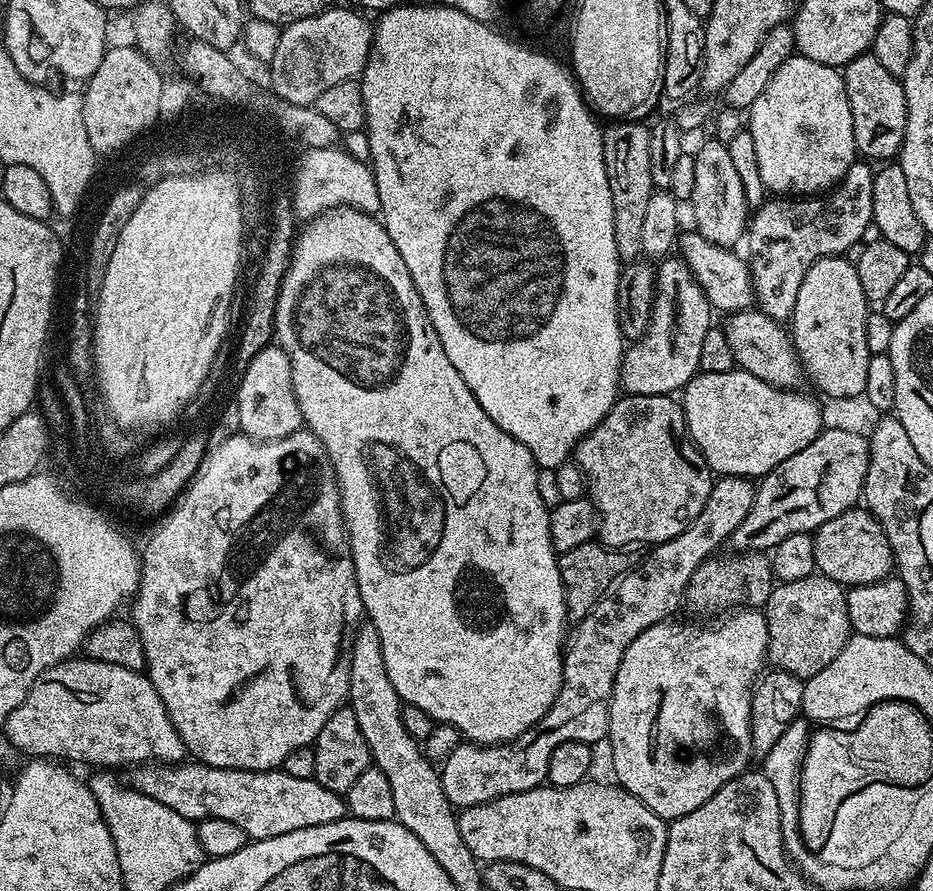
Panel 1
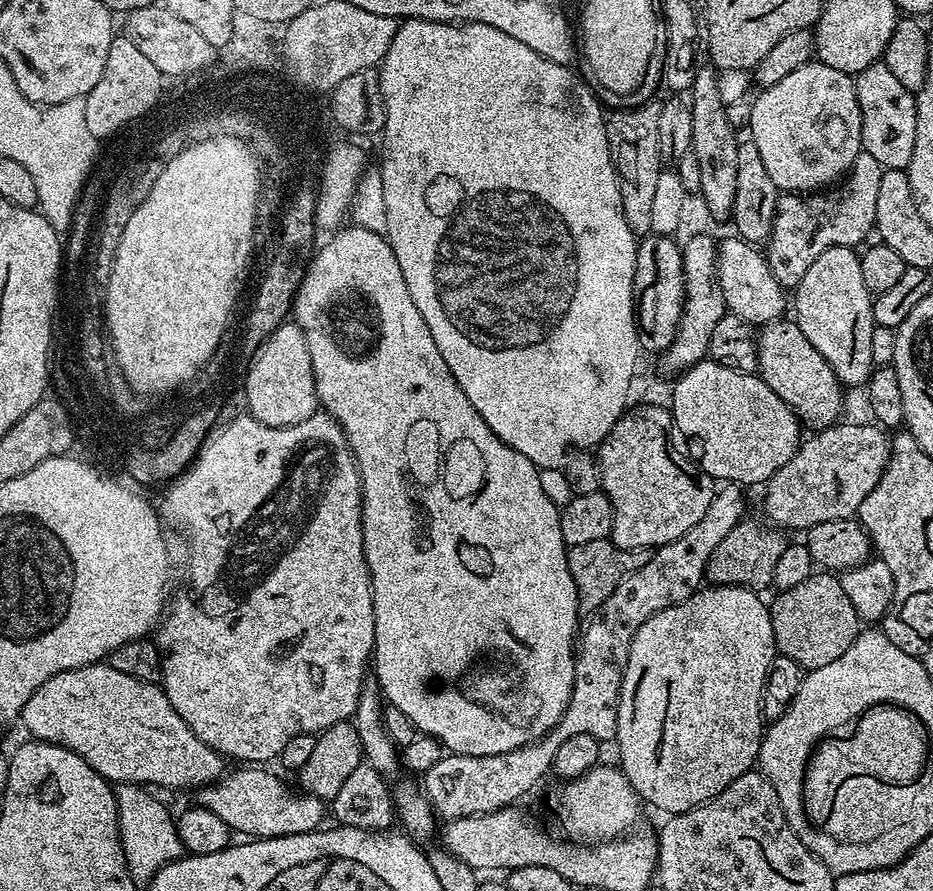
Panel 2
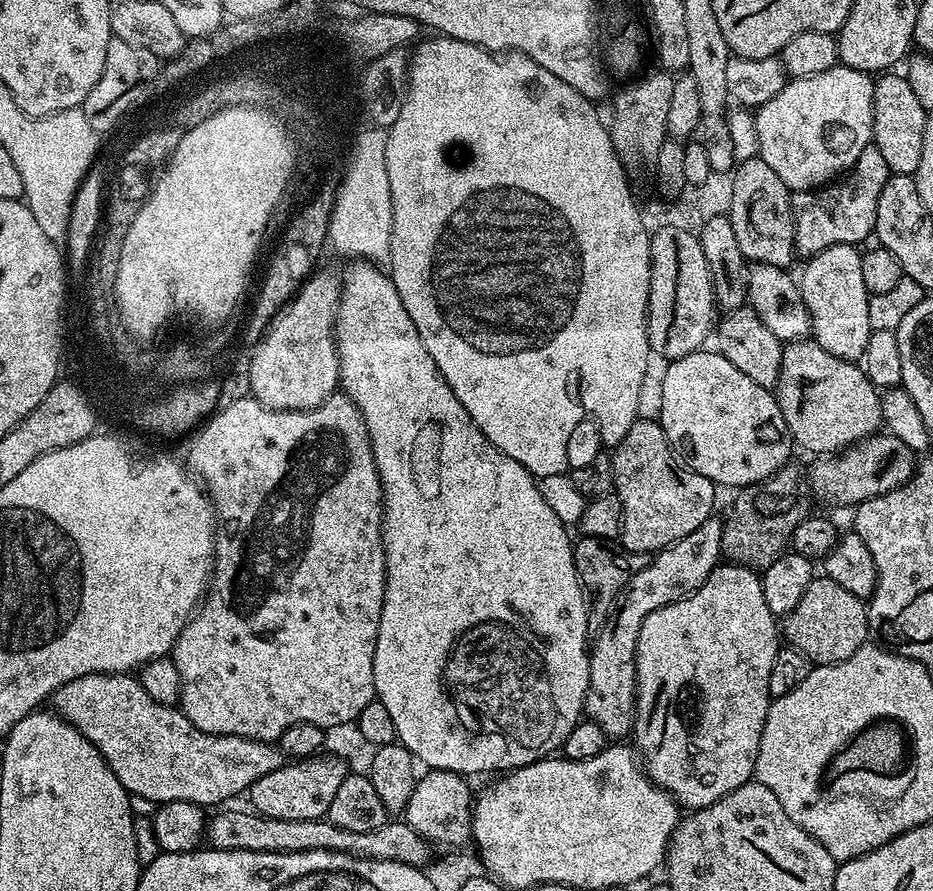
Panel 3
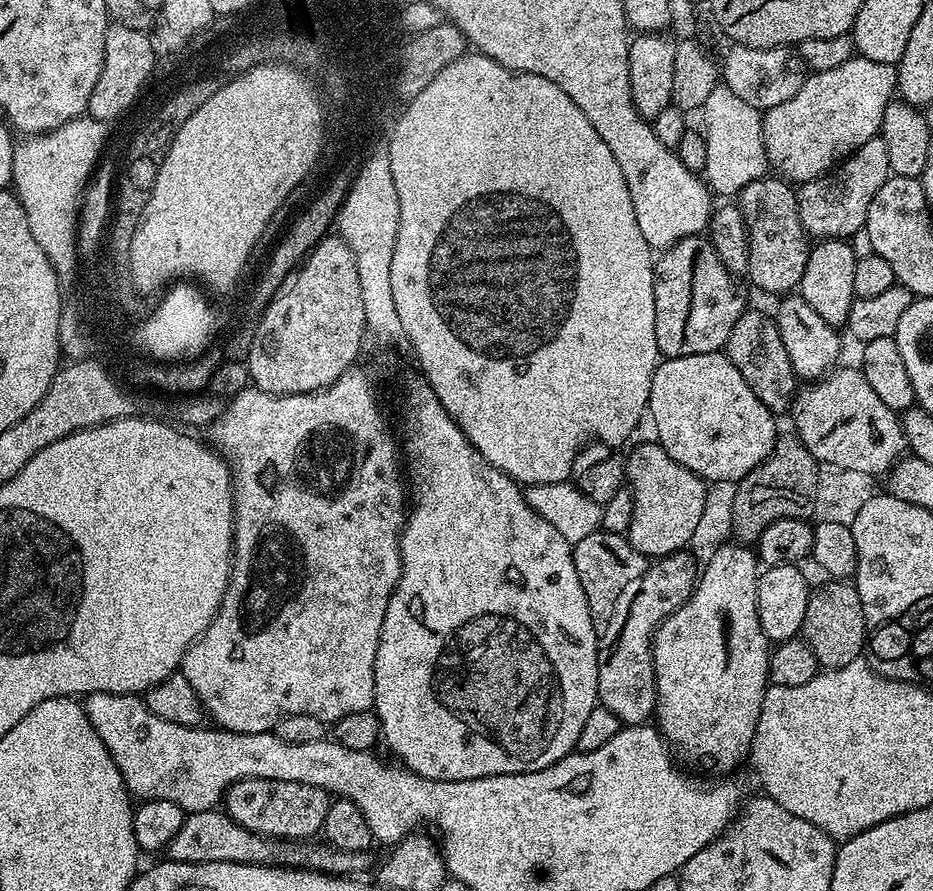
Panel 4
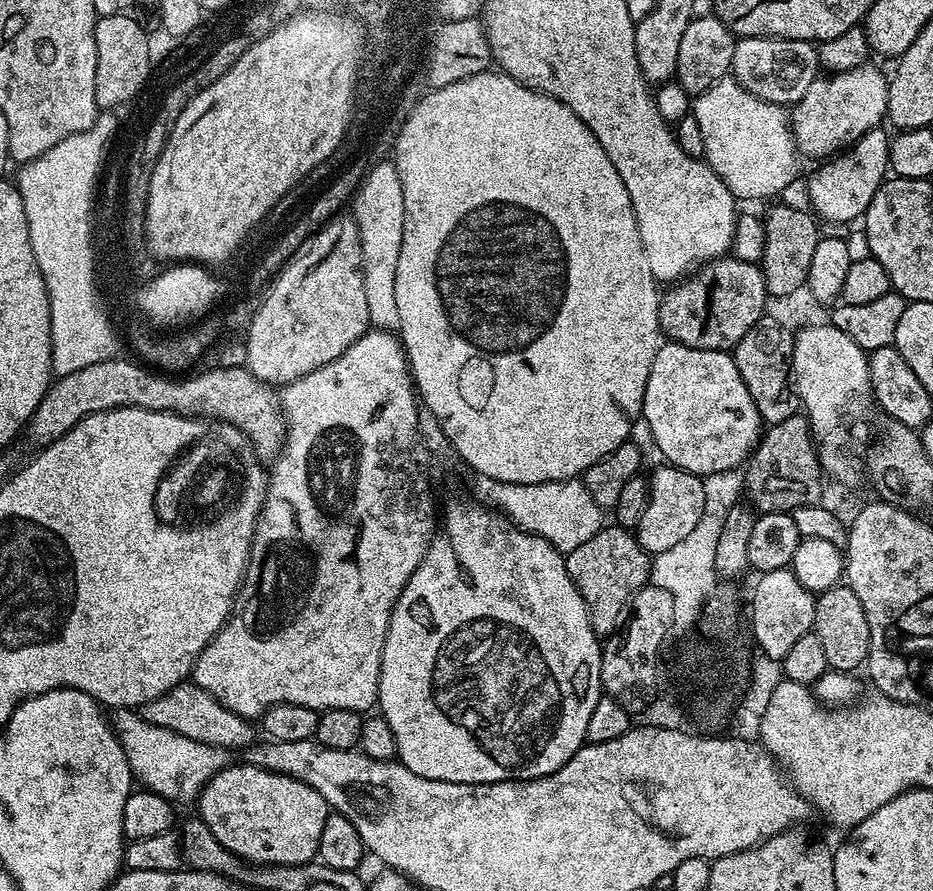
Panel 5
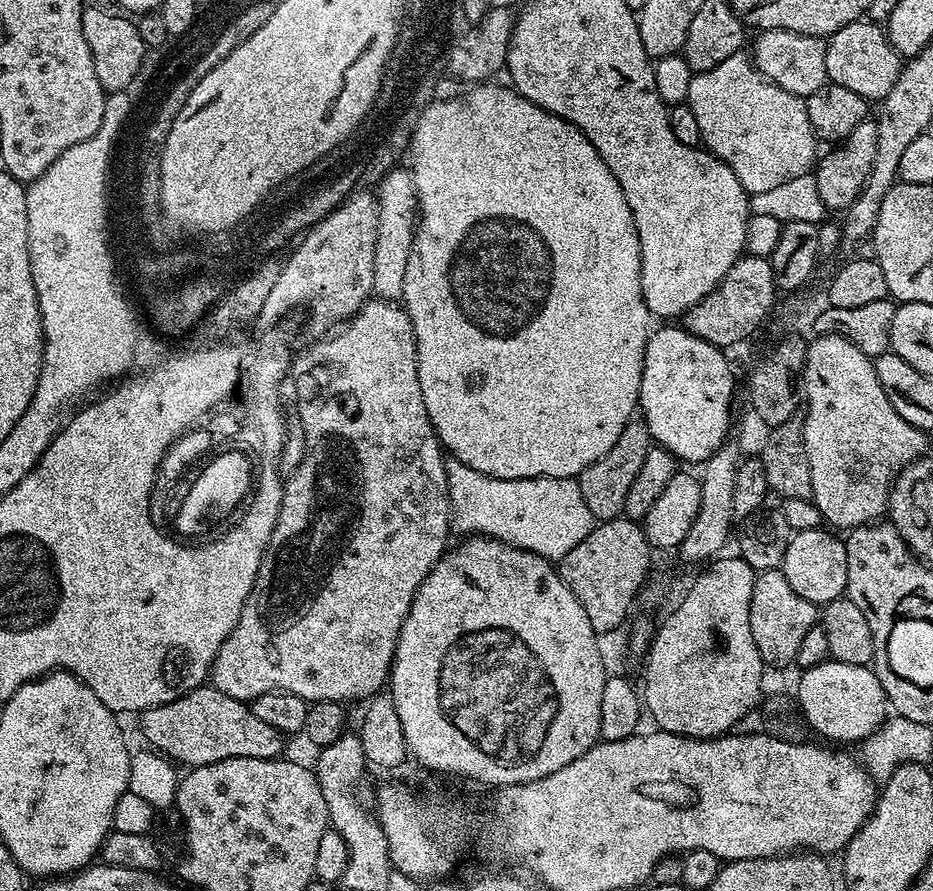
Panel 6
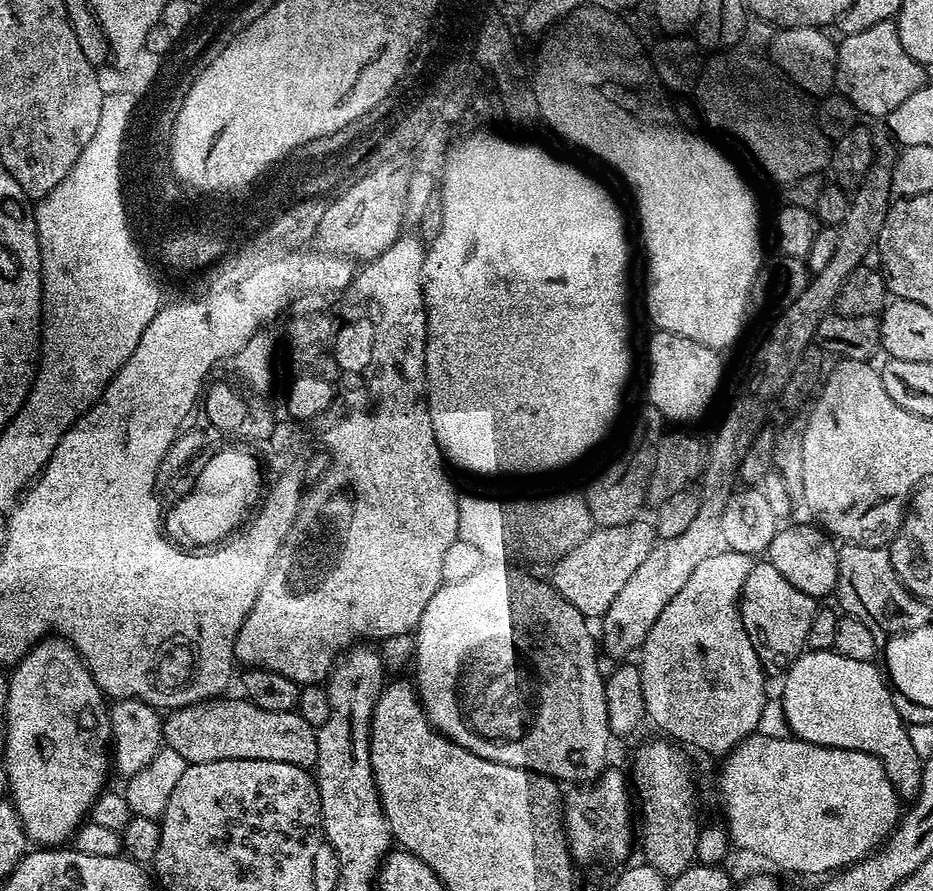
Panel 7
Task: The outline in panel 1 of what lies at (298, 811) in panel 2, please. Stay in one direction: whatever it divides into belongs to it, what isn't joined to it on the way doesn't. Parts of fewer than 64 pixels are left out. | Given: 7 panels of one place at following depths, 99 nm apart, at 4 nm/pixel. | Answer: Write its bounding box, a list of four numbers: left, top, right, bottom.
[127,762,348,841]

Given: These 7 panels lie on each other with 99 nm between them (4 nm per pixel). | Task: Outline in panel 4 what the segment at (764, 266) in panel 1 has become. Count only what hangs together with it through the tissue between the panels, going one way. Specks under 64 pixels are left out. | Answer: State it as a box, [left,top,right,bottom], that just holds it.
[795,134,890,241]

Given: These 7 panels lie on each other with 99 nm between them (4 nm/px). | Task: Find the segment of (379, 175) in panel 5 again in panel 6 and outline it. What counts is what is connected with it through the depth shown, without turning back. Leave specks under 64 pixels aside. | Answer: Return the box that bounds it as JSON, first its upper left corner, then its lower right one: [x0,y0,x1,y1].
[373,167,418,301]

